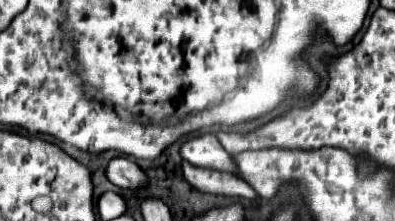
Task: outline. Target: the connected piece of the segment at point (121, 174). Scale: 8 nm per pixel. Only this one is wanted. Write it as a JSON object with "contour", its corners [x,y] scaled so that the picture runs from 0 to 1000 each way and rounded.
{"contour":[[[314,710],[284,719],[284,729],[273,738],[268,792],[273,792],[273,810],[278,810],[294,846],[304,846],[304,855],[349,864],[349,855],[375,846],[375,810],[365,810],[365,774],[354,774],[354,756],[349,756],[339,729],[314,719]]]}

